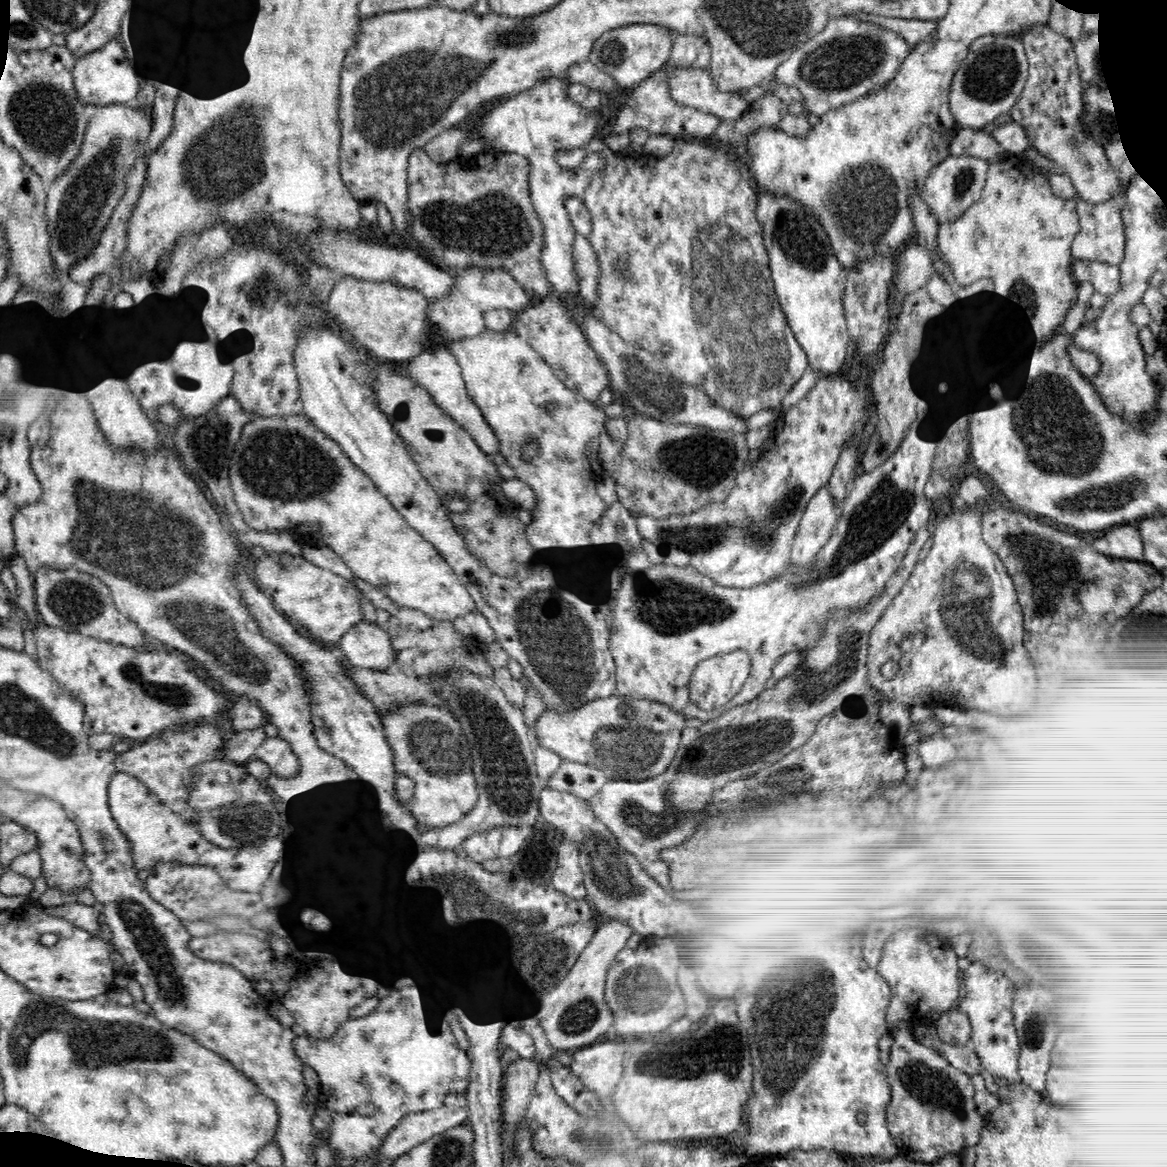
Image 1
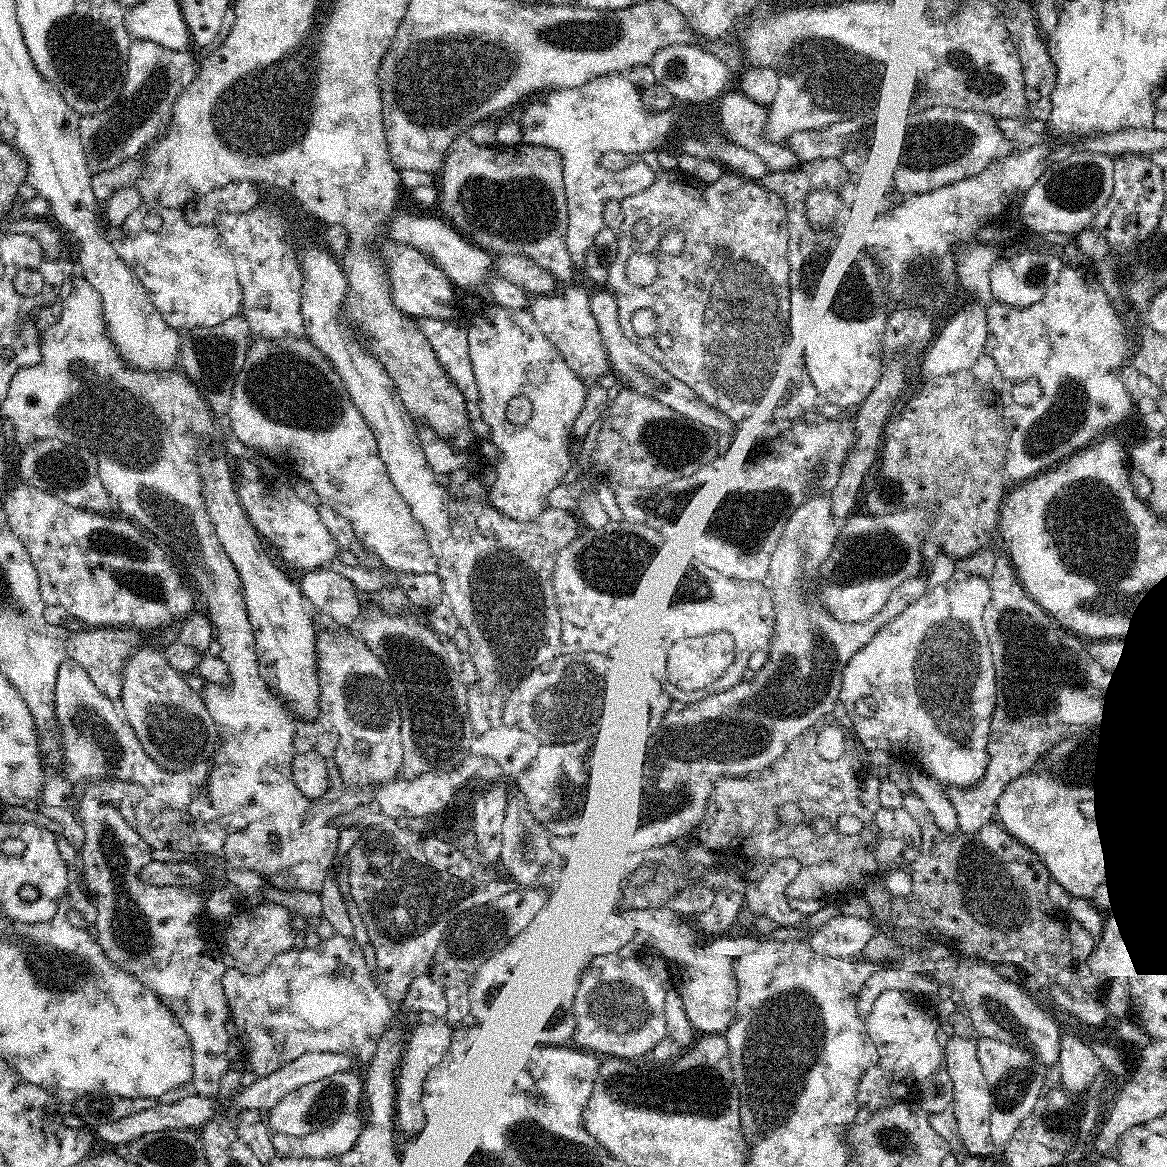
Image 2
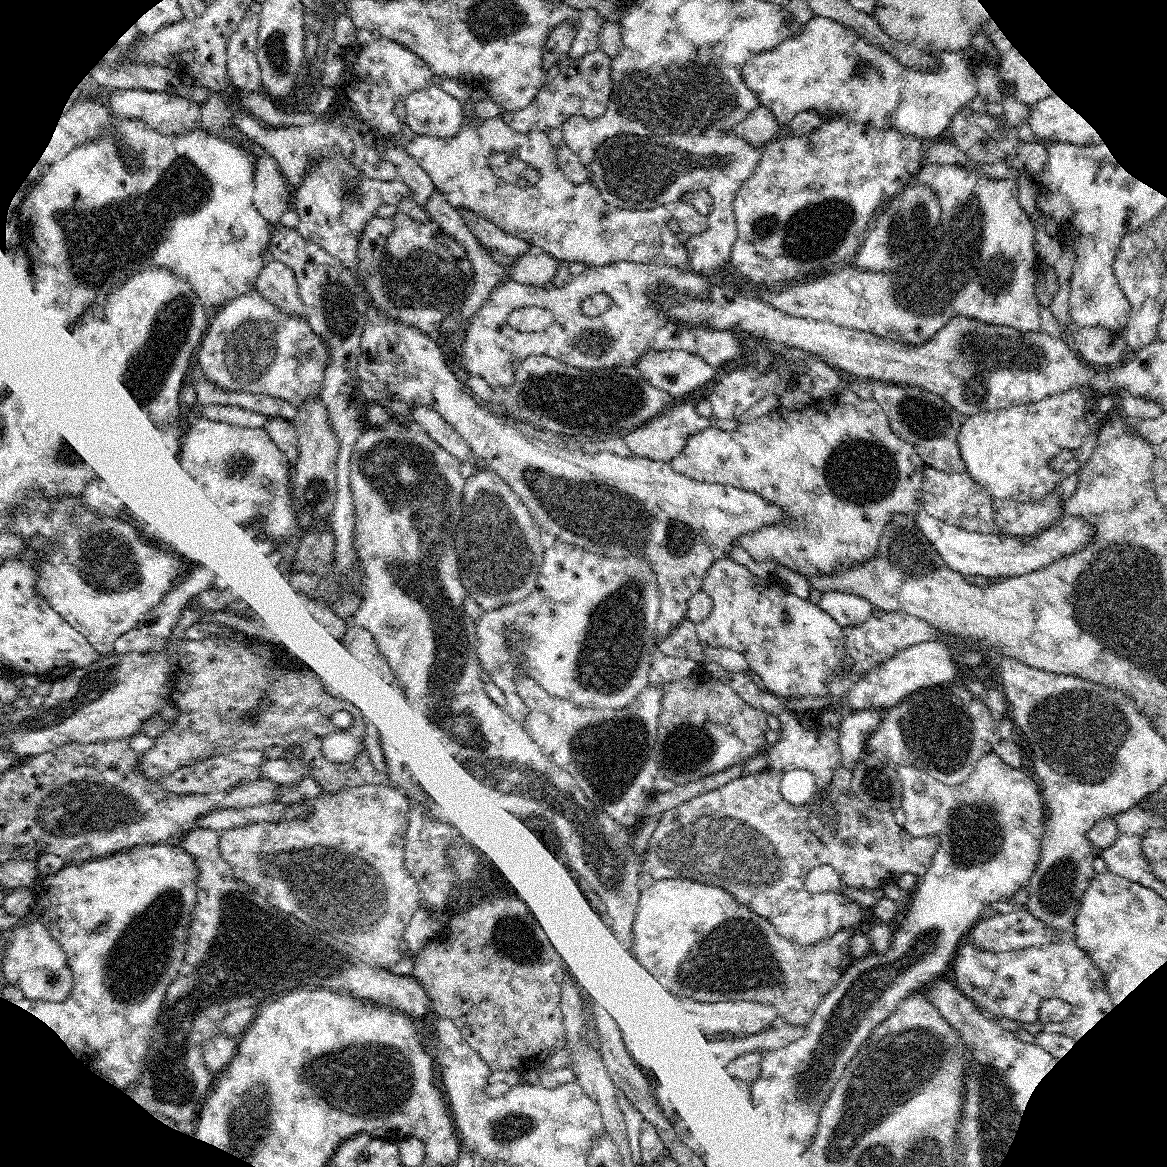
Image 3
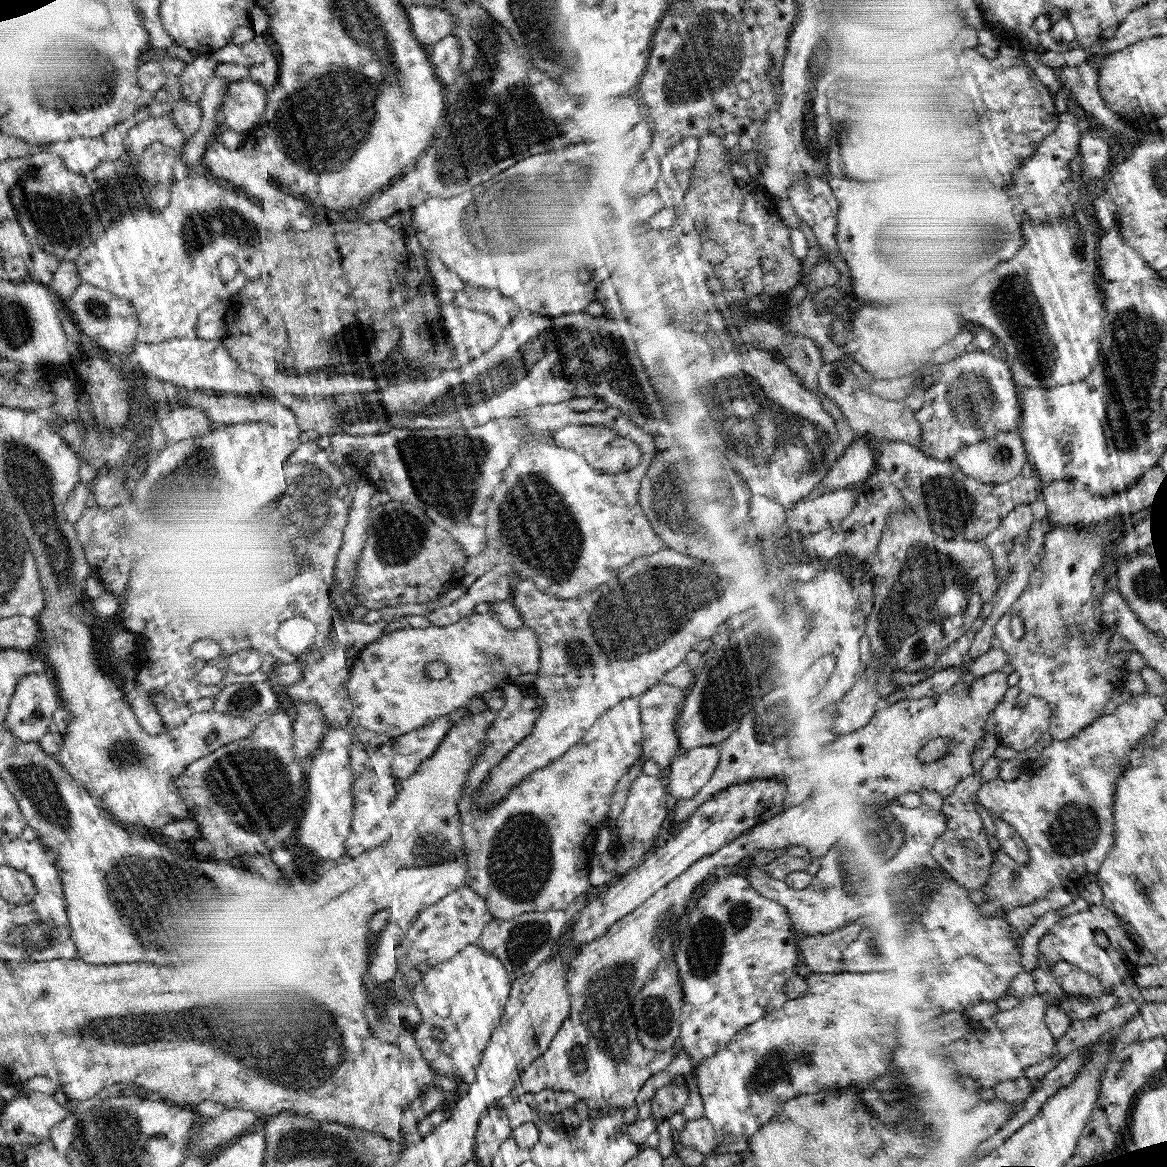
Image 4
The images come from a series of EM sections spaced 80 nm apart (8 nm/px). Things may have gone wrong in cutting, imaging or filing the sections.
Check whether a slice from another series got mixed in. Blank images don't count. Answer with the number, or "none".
none

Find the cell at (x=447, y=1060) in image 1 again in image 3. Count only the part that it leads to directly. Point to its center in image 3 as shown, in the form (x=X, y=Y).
(x=369, y=99)

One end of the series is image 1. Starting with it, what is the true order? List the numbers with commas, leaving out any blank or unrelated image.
1, 2, 4, 3

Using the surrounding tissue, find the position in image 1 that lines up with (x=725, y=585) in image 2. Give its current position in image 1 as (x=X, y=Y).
(x=743, y=600)

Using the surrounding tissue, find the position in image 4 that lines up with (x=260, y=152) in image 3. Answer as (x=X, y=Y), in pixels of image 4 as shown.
(x=1103, y=518)

